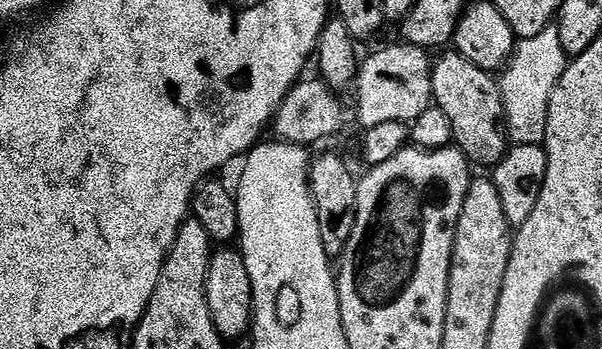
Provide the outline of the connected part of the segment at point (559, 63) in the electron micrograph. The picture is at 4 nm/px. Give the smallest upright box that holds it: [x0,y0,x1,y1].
[499,28,569,145]

